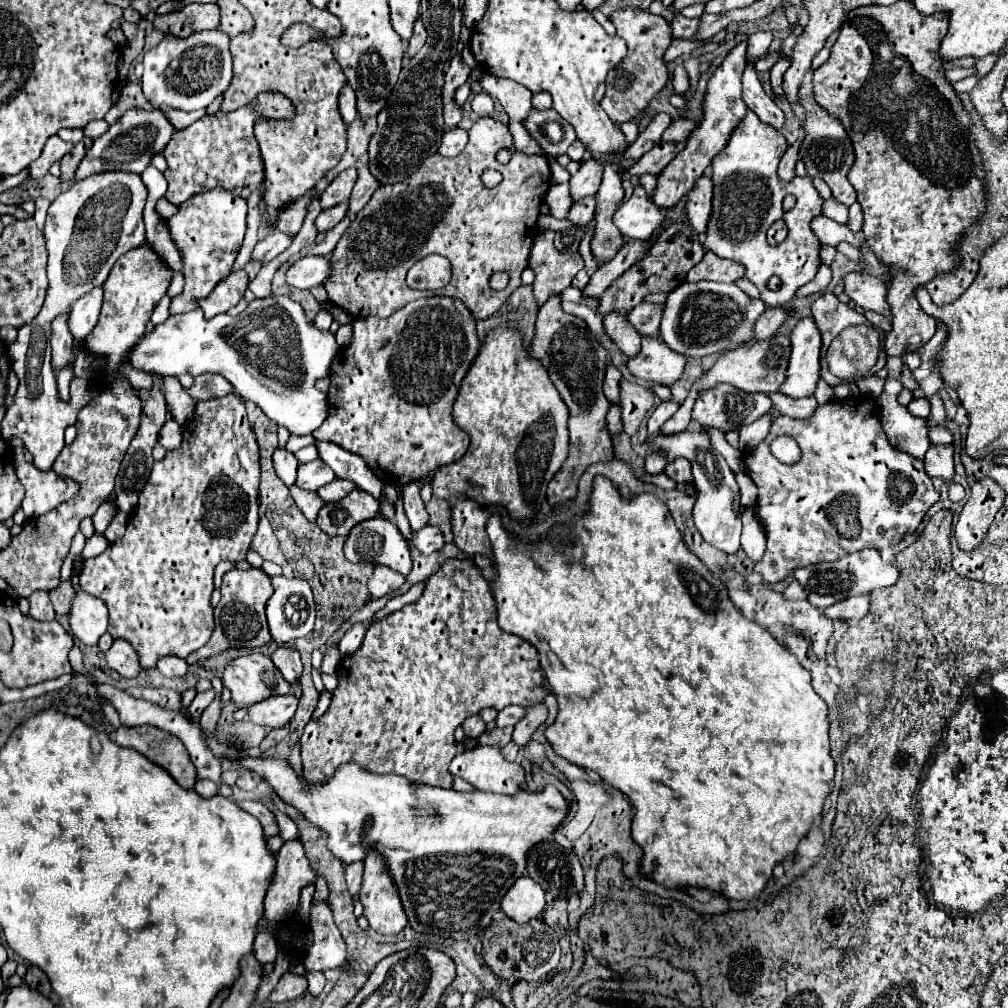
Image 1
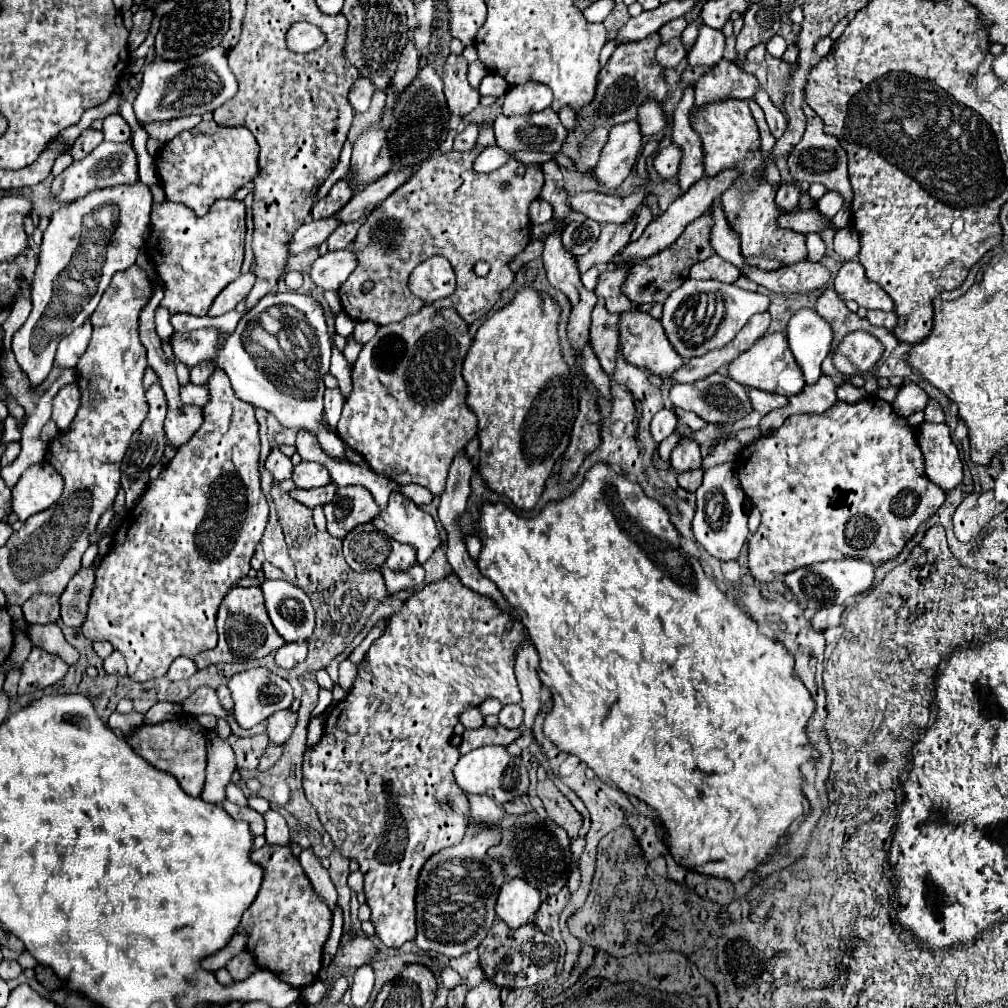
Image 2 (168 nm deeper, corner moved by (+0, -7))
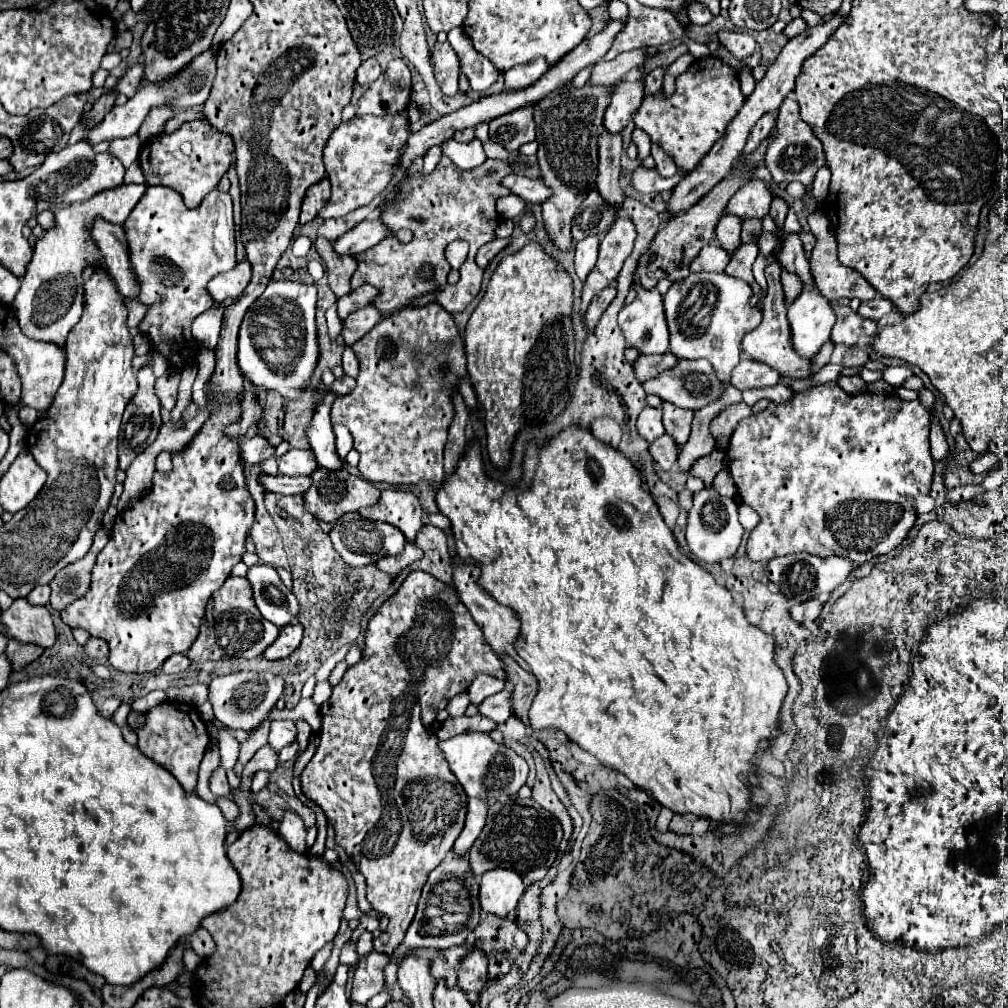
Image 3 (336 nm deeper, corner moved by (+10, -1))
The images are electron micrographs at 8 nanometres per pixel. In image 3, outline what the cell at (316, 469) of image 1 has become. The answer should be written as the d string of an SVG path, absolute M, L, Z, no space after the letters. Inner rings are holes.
M288 450L278 460L278 470L286 476L310 476L316 466L318 462L312 450Z

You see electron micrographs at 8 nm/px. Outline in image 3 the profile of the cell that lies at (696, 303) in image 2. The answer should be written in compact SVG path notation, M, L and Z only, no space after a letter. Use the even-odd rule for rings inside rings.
M692 272L682 282L674 282L664 296L670 352L688 360L706 358L716 376L728 384L734 366L742 360L742 338L762 322L762 314L748 304L750 296L752 288L744 280L728 276L726 272Z

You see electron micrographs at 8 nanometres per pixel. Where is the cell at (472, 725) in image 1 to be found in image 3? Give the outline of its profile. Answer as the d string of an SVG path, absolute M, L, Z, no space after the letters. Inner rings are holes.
M462 692L462 694L456 694L456 696L448 702L446 710L450 712L450 716L464 716L464 710L466 710L468 704L470 704L470 700L468 700L468 696Z

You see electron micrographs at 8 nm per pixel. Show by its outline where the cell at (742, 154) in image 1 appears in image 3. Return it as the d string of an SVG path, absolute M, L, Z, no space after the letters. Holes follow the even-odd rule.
M706 56L694 60L690 68L676 78L676 90L672 96L666 98L662 90L646 96L632 120L636 128L648 132L652 144L662 146L678 168L690 172L724 134L726 124L732 122L742 104L744 94L736 70L716 56Z

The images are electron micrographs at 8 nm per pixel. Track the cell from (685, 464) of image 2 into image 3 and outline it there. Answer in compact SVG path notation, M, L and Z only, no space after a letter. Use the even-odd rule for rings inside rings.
M662 402L662 410L664 410L664 428L666 432L678 442L678 446L682 448L682 444L688 440L690 436L690 424L692 424L692 410L682 410L670 402Z

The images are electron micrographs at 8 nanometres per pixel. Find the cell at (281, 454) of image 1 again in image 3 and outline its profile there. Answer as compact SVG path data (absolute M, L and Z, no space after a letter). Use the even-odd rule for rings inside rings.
M256 434L252 438L240 440L240 458L246 464L258 464L270 456L274 456L274 448L268 444L268 440L264 436Z

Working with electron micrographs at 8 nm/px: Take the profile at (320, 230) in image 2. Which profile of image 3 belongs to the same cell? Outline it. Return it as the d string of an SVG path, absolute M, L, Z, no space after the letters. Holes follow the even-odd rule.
M404 110L388 116L362 114L342 122L324 148L324 166L332 182L332 196L318 214L324 220L342 218L348 212L370 204L394 178L408 136L408 116Z

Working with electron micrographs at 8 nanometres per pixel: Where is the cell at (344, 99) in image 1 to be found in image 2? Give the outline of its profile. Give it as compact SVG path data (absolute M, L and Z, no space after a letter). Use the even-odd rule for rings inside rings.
M358 78L358 80L354 82L350 94L348 94L348 100L350 100L350 104L352 104L352 110L354 110L356 114L364 114L364 112L368 110L368 106L370 106L372 94L374 94L374 86L370 84L370 80Z

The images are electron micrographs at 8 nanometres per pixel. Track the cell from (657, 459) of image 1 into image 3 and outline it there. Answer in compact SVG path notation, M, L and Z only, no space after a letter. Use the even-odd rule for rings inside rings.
M742 358L742 362L734 368L730 384L736 386L738 390L746 388L764 388L764 386L774 386L780 382L780 374L766 366L764 362L754 362L750 358Z

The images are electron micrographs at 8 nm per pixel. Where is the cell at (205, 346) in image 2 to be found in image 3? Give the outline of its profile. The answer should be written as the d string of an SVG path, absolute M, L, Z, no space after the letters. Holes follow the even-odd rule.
M272 280L264 290L264 294L254 302L254 306L250 306L240 326L238 366L254 386L276 390L282 394L282 398L288 400L300 398L300 392L310 384L312 370L318 362L314 312L316 312L316 286L292 280L280 280L280 282ZM262 314L278 314L280 316L278 326L264 328L260 322L256 322L256 316Z

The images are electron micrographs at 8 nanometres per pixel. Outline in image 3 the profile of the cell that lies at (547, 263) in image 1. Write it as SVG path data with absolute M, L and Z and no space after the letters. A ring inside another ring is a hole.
M602 130L598 138L598 180L596 190L602 194L602 198L614 206L622 206L624 192L618 186L620 176L620 152L622 152L622 136L610 134L608 130Z

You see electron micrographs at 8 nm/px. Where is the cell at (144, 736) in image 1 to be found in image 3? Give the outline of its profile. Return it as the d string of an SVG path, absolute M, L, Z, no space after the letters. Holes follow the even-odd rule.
M162 702L146 712L146 724L138 730L138 748L142 754L152 758L156 764L164 766L178 782L184 786L186 792L194 792L196 780L198 780L198 766L206 754L206 748L210 744L208 728L202 722L198 710L194 714L194 708L188 704L178 702Z

